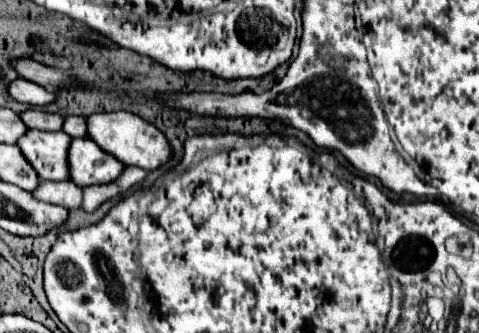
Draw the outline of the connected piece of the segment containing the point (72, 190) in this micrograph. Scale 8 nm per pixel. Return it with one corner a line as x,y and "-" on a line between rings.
41,181
41,185
33,191
33,195
41,201
55,203
67,209
79,209
83,203
83,189
73,181

